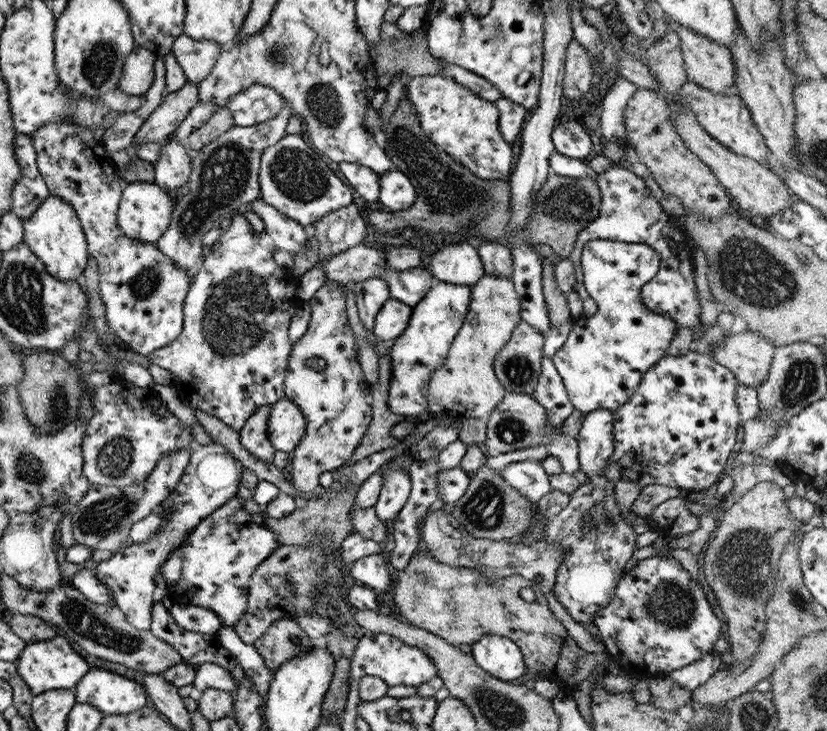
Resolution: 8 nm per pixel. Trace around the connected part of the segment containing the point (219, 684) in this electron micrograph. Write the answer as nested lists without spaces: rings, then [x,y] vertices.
[[[206,661],[206,663],[196,668],[193,686],[195,694],[204,691],[206,688],[215,688],[230,692],[230,694],[235,696],[236,690],[238,690],[238,681],[234,681],[232,673],[222,667],[222,665]]]

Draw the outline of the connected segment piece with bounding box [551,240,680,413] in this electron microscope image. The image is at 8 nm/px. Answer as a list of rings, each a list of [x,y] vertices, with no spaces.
[[[590,240],[590,242],[585,244],[581,256],[582,281],[585,289],[588,293],[590,293],[592,299],[596,301],[597,311],[592,316],[578,318],[573,321],[567,340],[564,342],[563,346],[556,351],[554,357],[551,358],[553,366],[556,368],[558,375],[562,378],[562,383],[564,384],[568,396],[568,401],[574,406],[575,410],[588,413],[597,410],[598,408],[602,408],[603,410],[608,410],[612,413],[616,412],[622,404],[625,404],[630,399],[631,394],[633,394],[634,390],[639,386],[640,380],[643,378],[643,374],[645,374],[650,368],[654,367],[654,364],[656,364],[658,360],[667,356],[666,350],[668,350],[668,346],[670,346],[670,343],[672,342],[674,336],[676,336],[676,332],[678,332],[678,328],[680,326],[678,326],[676,320],[672,319],[670,315],[652,311],[641,302],[641,288],[647,282],[650,282],[654,276],[656,276],[659,266],[660,255],[658,255],[658,253],[656,253],[650,245],[612,240]]]

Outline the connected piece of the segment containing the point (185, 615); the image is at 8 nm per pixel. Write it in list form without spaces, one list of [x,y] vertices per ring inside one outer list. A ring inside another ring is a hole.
[[[192,603],[173,604],[169,608],[174,622],[184,631],[198,632],[200,635],[217,635],[218,630],[222,628],[222,619],[202,605]]]

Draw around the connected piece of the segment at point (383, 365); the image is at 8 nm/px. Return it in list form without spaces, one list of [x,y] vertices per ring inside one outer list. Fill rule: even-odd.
[[[388,350],[388,353],[379,358],[379,378],[374,385],[371,385],[371,392],[369,392],[373,399],[371,404],[372,421],[365,436],[361,439],[360,445],[354,449],[354,455],[348,462],[358,462],[358,460],[362,460],[362,458],[374,454],[374,452],[388,449],[388,447],[394,447],[394,445],[398,444],[391,435],[392,429],[398,423],[410,421],[414,424],[426,424],[434,418],[434,414],[429,411],[412,416],[390,412],[387,406],[387,397],[392,368],[392,358],[390,350]]]

